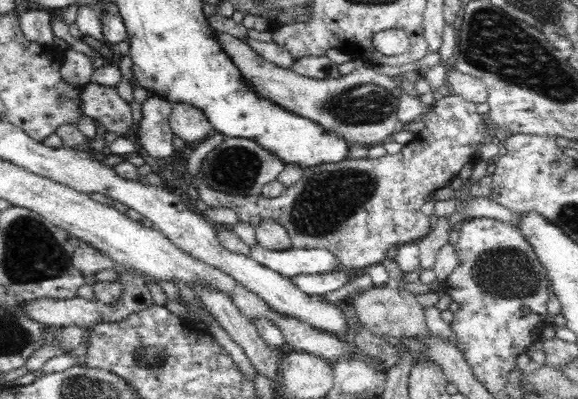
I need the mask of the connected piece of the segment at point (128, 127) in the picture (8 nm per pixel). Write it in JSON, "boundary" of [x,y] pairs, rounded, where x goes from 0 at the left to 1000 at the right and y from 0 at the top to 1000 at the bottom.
{"boundary":[[[161,206],[151,208],[140,236],[140,273],[144,273],[149,291],[178,311],[185,328],[196,328],[202,338],[211,338],[230,326],[234,301],[227,291],[227,268],[223,268],[223,258],[211,241],[206,241],[199,218],[178,216]]]}

